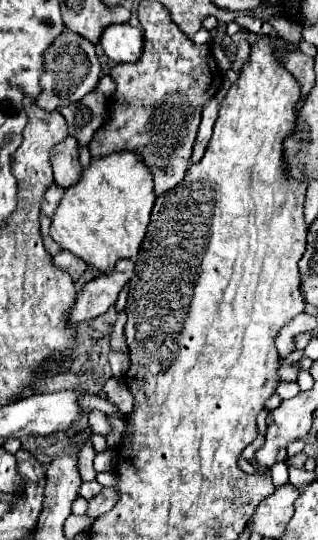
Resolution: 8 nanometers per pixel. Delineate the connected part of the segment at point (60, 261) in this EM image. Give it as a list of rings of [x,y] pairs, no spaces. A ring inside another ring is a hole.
[[[61,249],[57,255],[53,255],[53,265],[69,271],[73,281],[77,281],[83,275],[83,271],[87,269],[87,265],[77,255],[73,255],[73,253],[65,251],[65,249]]]

